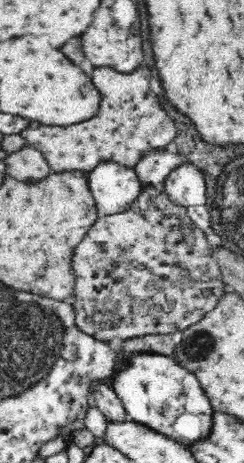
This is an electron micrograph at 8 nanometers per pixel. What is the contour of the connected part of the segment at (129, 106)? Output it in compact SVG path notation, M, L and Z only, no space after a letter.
M139 66L133 74L123 74L113 68L103 67L94 70L93 76L103 96L107 96L107 104L103 104L99 116L87 124L69 127L32 123L22 134L29 146L43 153L55 173L90 173L103 163L136 169L147 156L166 150L165 146L177 136L175 122L167 116L157 94L151 90L151 72L147 72L147 68Z

